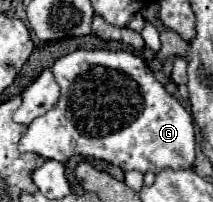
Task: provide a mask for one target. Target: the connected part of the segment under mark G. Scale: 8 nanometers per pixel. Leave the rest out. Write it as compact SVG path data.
M76 50L62 56L52 66L60 86L58 104L44 116L36 118L20 140L24 152L36 152L42 158L68 162L72 156L96 158L120 166L124 172L140 170L158 174L164 168L184 170L194 164L194 124L186 108L170 96L164 86L148 72L144 60L132 52L110 50Z

